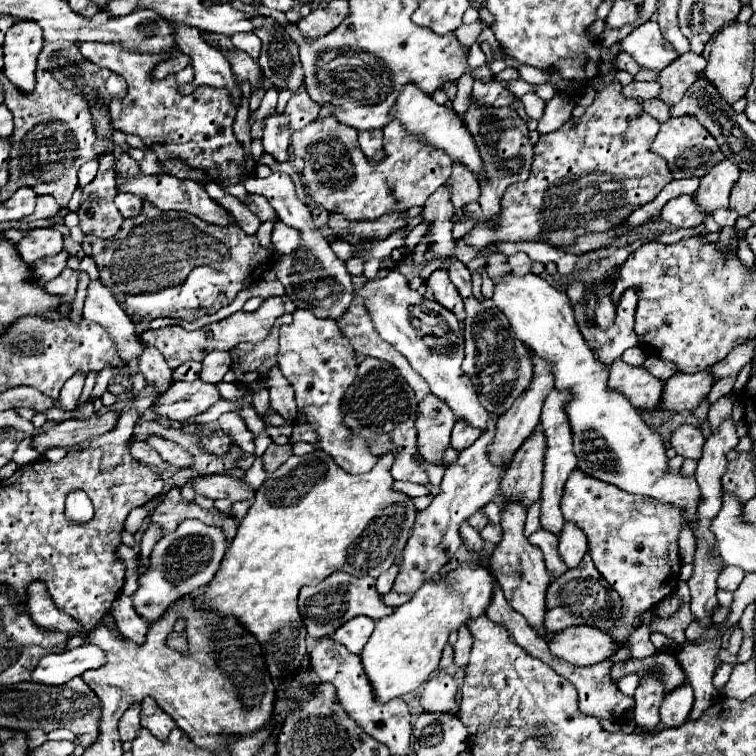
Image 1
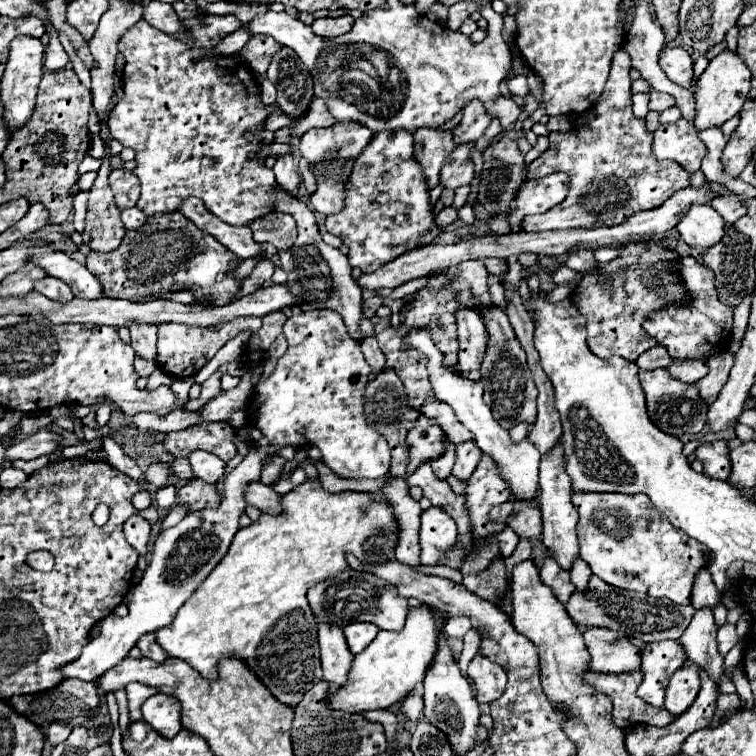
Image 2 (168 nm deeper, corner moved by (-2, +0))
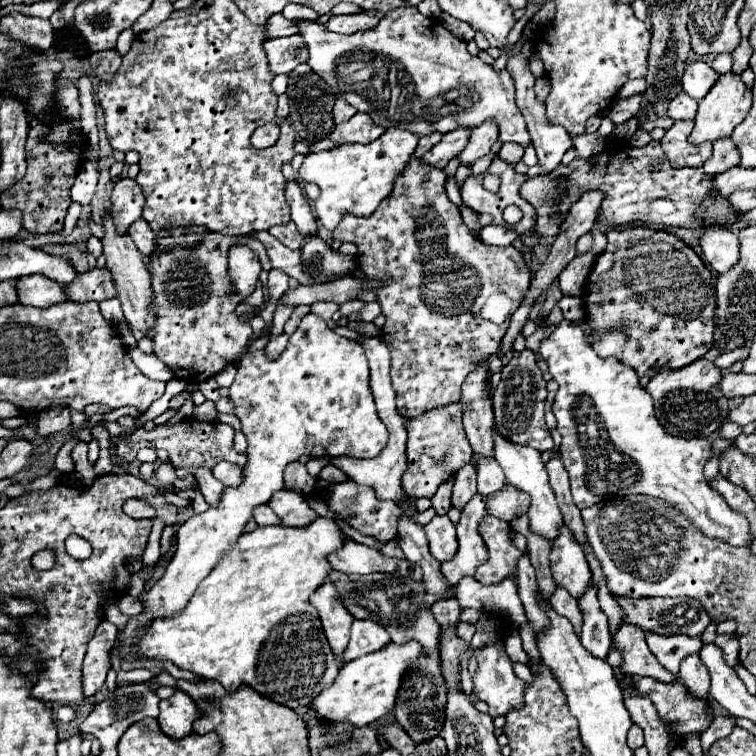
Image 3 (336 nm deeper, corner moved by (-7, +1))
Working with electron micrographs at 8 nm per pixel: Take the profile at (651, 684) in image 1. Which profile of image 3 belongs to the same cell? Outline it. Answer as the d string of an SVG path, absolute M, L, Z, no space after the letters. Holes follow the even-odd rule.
M647 633L647 645L653 651L653 655L659 659L659 663L677 675L683 657L699 651L703 647L703 641L701 637Z

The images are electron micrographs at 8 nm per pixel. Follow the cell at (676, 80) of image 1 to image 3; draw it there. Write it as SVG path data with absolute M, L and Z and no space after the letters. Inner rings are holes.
M717 55L717 57L711 61L711 67L713 67L717 73L727 73L727 71L731 71L731 67L733 67L733 59L731 59L731 55Z

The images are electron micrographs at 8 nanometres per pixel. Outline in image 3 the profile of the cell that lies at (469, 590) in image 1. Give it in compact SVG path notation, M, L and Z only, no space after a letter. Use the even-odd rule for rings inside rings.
M389 643L381 651L361 655L351 663L343 663L339 675L335 677L335 683L329 689L323 689L319 697L309 705L309 709L313 709L321 721L329 723L351 723L355 727L375 723L393 709L401 677L405 669L413 661L417 661L419 653L421 653L419 643L407 643L407 645Z

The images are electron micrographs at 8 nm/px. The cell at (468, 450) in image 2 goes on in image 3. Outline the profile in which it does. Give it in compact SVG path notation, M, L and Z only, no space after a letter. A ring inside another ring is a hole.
M465 465L463 469L459 469L457 477L455 477L455 485L453 485L453 495L451 495L451 505L457 509L463 509L471 497L477 493L477 485L475 485L475 467L473 465Z

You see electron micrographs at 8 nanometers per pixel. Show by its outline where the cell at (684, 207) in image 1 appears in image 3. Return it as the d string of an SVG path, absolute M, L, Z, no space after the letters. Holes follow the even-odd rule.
M701 229L701 249L717 273L729 271L739 261L737 233L727 233L727 229Z

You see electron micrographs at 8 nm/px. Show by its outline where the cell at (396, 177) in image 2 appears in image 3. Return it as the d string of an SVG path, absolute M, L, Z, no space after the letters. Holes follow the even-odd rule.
M411 157L411 161L407 163L407 173L403 173L403 177L399 177L399 181L395 181L395 189L391 193L391 197L387 197L387 201L383 201L383 205L379 205L379 209L371 215L371 217L347 217L343 219L337 229L333 231L333 239L339 239L339 241L353 241L359 249L357 253L357 265L359 269L365 273L365 277L369 279L385 279L387 283L379 285L375 289L375 295L377 295L377 303L381 305L381 313L385 315L385 327L381 329L381 339L387 343L389 351L391 351L391 379L393 379L393 389L397 393L397 411L407 417L407 419L413 419L413 417L419 417L421 413L429 411L429 409L435 409L435 407L443 407L443 405L449 405L449 403L455 403L459 401L461 397L461 385L465 381L465 377L485 359L489 359L491 355L497 353L499 349L499 341L503 339L503 333L507 331L507 325L509 325L509 319L511 315L517 311L517 307L521 305L523 301L523 295L527 293L529 289L529 281L531 281L531 271L529 267L525 265L523 261L523 255L521 251L517 251L515 247L491 247L491 245L485 245L479 237L473 237L469 227L463 223L461 215L459 215L459 207L453 205L449 199L447 199L447 193L445 193L445 171L439 171L439 169L431 169L429 165L425 167L421 159L417 157Z

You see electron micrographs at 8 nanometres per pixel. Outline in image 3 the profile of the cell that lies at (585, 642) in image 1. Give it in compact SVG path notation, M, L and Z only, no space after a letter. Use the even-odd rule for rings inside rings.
M623 623L619 633L615 633L613 637L619 653L623 655L623 669L629 675L637 675L637 677L653 677L657 681L663 683L675 683L677 677L667 671L657 657L649 651L647 643L645 643L645 631L639 629L637 625L631 623Z

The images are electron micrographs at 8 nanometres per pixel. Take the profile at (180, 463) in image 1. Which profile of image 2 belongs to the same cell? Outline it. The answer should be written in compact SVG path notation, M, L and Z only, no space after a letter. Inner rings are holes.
M194 450L188 456L188 462L192 466L194 476L204 482L210 482L210 484L214 484L222 476L224 466L226 466L226 462L222 462L218 456L214 456L210 452L202 452L202 450Z

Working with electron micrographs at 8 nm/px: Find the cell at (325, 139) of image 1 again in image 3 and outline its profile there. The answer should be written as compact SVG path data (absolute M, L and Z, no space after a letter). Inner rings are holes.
M357 113L349 121L335 125L335 129L331 133L331 139L339 141L339 143L347 143L347 141L371 143L381 133L383 133L383 127L373 125L373 121L371 121L371 117L367 113Z

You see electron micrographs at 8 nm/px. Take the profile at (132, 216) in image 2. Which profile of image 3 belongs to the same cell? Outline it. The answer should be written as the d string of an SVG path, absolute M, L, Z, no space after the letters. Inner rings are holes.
M143 219L135 221L129 229L129 235L133 239L133 243L137 245L137 249L149 257L155 251L155 233L151 233L151 229L147 229L147 223Z

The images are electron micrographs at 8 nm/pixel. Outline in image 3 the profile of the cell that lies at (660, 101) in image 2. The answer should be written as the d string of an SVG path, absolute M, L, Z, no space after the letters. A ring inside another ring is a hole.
M679 93L671 103L669 103L669 117L679 121L679 119L695 119L697 115L697 101L691 99L687 93Z

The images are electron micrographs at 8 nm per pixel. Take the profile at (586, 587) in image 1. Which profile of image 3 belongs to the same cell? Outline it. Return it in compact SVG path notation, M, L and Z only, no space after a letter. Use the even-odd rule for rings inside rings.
M617 597L623 611L627 611L625 623L639 625L643 631L655 631L659 635L701 635L705 627L711 623L709 613L703 609L703 605L695 599L665 599L665 597L653 597L653 599L625 599Z

